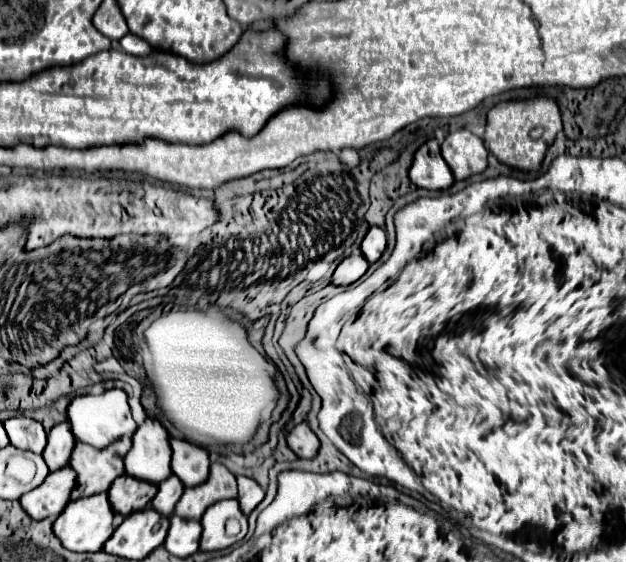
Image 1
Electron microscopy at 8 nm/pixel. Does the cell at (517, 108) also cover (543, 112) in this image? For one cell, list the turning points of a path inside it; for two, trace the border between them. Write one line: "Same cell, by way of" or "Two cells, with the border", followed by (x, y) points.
Same cell, by way of (530, 105)

